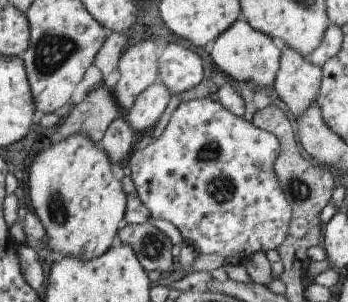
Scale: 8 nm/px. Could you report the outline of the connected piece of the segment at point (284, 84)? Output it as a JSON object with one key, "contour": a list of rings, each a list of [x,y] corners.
{"contour":[[[281,46],[272,87],[294,117],[303,115],[315,100],[321,77],[321,68],[309,63],[292,48]]]}

